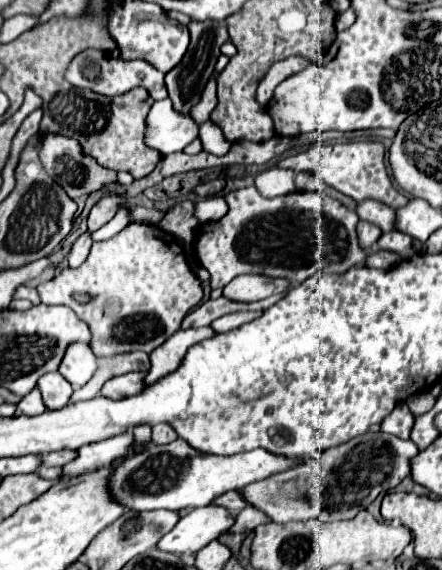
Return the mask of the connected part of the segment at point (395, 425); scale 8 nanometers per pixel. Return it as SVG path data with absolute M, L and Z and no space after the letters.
M397 403L397 409L389 413L381 421L381 429L387 433L393 433L397 437L409 437L411 435L411 425L413 425L413 413L405 403Z

